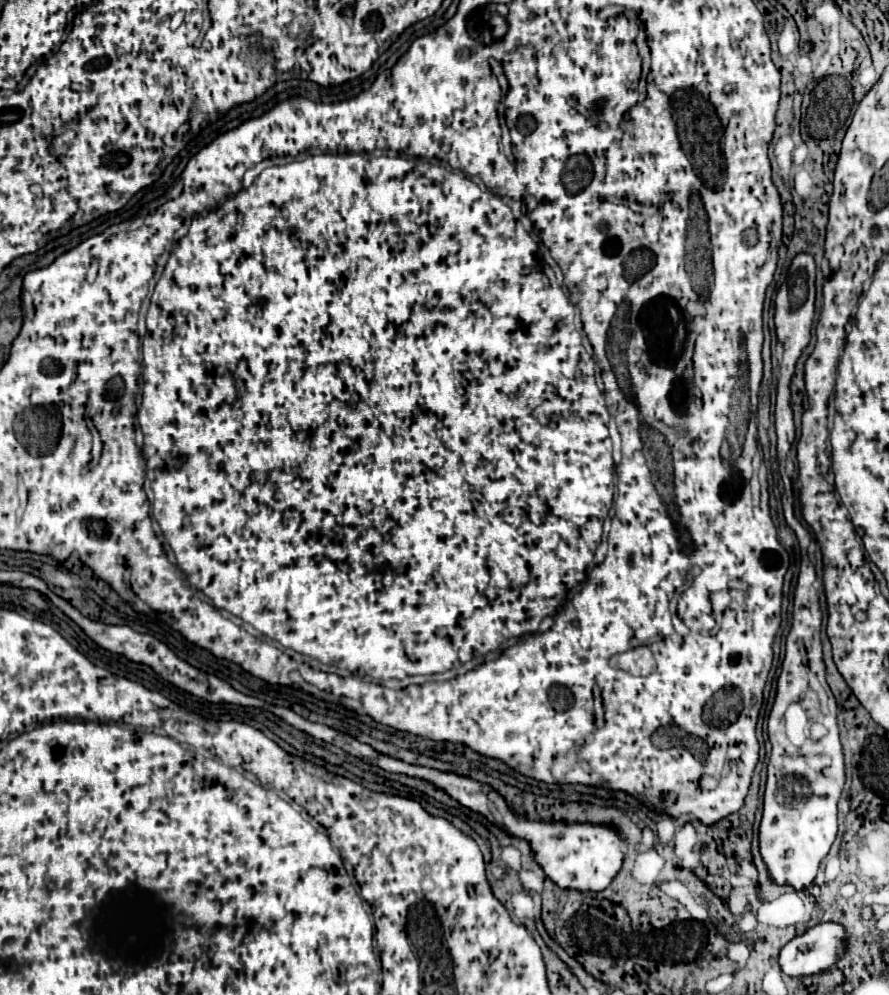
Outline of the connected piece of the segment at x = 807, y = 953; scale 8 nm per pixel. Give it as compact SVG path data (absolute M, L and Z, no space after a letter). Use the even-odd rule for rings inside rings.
M822 922L814 928L810 928L808 932L804 932L802 936L796 936L794 940L790 940L782 952L780 952L780 968L784 974L788 974L790 978L802 978L802 976L814 976L814 974L822 974L830 968L834 968L842 956L848 952L848 930L842 924L836 922Z

